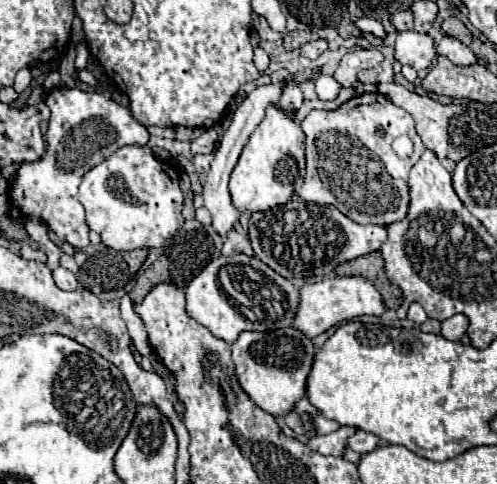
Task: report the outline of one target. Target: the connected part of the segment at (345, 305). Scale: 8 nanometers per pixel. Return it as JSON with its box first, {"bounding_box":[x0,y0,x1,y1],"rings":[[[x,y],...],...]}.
{"bounding_box":[294,277,384,337],"rings":[[[334,277],[312,285],[300,287],[300,305],[294,317],[294,327],[306,333],[306,337],[316,337],[326,329],[350,321],[358,315],[382,315],[384,303],[378,289],[364,277]]]}

